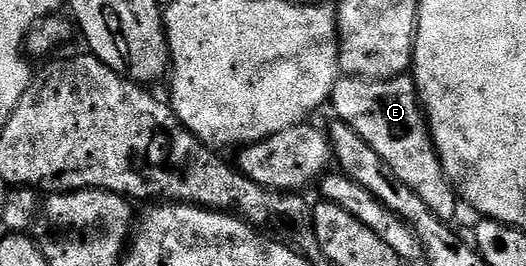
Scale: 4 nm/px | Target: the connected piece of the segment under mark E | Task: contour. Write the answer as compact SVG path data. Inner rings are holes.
M341 76L332 92L331 105L336 112L333 114L350 127L354 127L354 131L358 131L358 135L362 135L362 139L366 139L370 147L374 147L374 151L378 151L378 155L382 155L382 159L390 163L394 175L398 175L402 183L414 187L414 192L422 198L422 203L426 203L426 207L430 207L430 211L434 211L438 219L449 223L455 222L456 212L462 209L462 205L458 200L456 188L450 183L442 167L440 156L436 154L436 144L432 142L432 131L428 128L428 119L420 104L420 93L411 76L385 77L383 81L374 81L370 77Z

